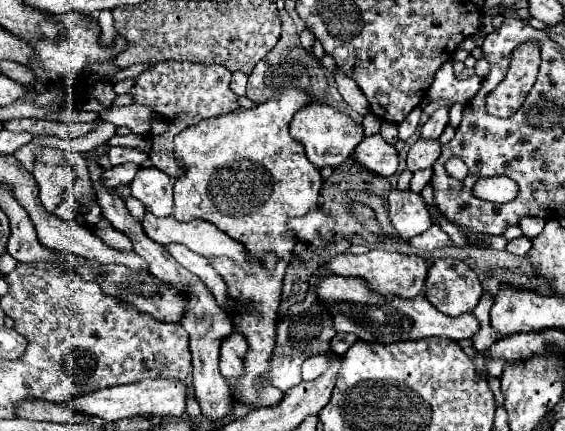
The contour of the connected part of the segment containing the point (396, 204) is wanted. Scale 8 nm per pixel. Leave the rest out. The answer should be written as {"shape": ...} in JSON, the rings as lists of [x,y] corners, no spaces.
{"shape":[[[391,191],[389,195],[389,217],[397,229],[397,233],[409,241],[415,235],[427,231],[433,223],[429,207],[423,197],[413,191]]]}

